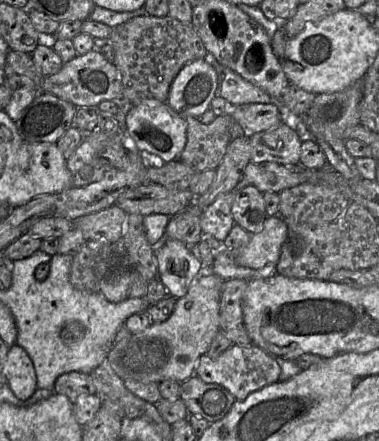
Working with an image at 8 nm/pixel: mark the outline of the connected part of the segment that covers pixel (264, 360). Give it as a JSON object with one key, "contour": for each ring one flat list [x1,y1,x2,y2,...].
{"contour":[[253,344,233,345,215,357,203,355,198,362,195,375,206,383,215,383,226,388,237,401,250,393,279,381,280,362,265,350]]}

